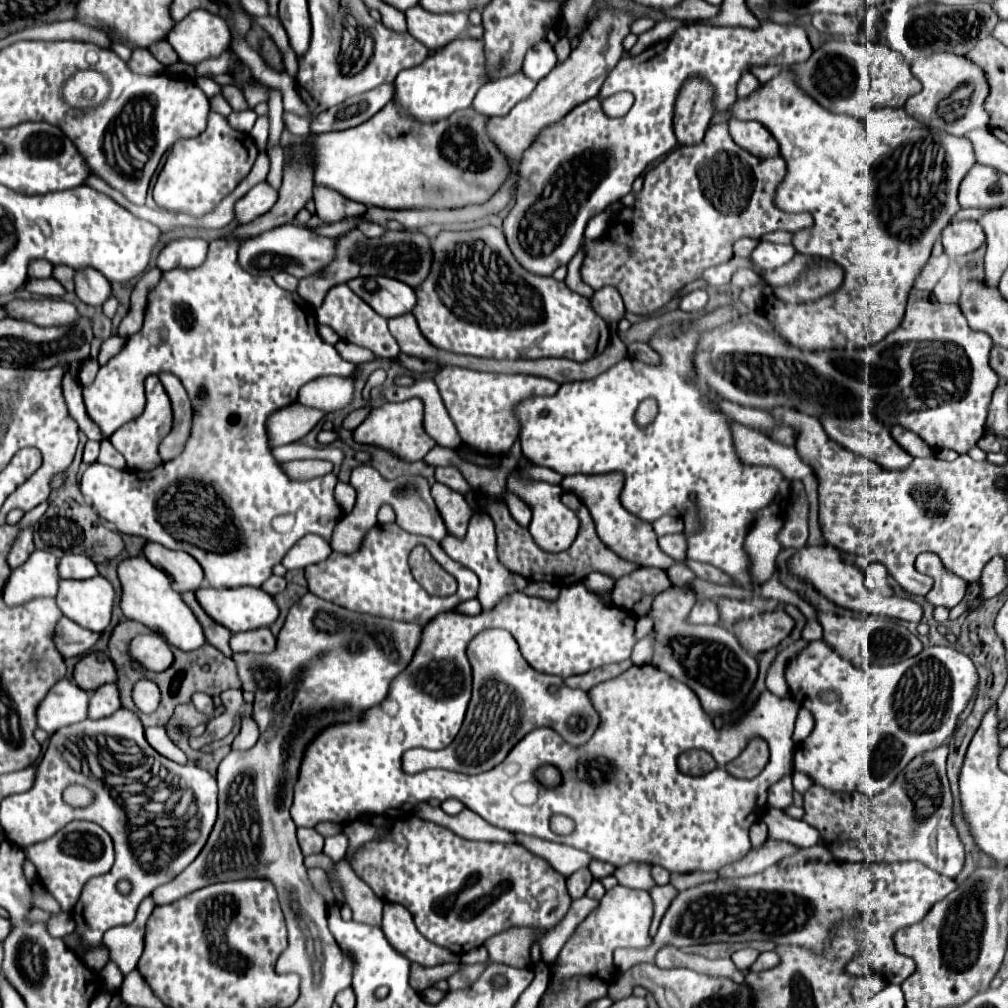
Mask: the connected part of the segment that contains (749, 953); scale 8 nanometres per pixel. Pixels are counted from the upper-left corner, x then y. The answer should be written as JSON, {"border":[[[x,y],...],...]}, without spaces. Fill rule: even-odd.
{"border":[[[741,949],[741,951],[737,951],[737,953],[733,953],[733,963],[741,969],[741,971],[747,971],[753,963],[755,963],[755,959],[759,957],[759,953],[755,951],[755,949]]]}

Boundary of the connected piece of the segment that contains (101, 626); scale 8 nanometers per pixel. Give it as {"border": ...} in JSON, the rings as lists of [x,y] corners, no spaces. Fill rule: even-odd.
{"border":[[[101,575],[85,581],[61,579],[57,605],[63,611],[63,615],[71,621],[79,623],[85,629],[101,633],[111,623],[115,589]]]}

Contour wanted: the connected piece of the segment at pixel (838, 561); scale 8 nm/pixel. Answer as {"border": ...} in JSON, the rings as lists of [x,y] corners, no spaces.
{"border":[[[821,545],[821,547],[809,547],[809,549],[801,549],[797,553],[797,557],[793,557],[789,561],[789,567],[795,575],[807,577],[807,581],[821,591],[827,599],[831,599],[833,603],[851,609],[851,611],[865,611],[867,609],[867,601],[869,601],[869,591],[865,587],[865,573],[859,565],[849,563],[843,553],[833,547],[833,545]]]}

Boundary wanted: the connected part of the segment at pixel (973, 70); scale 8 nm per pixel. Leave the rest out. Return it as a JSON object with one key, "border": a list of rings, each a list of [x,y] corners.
{"border":[[[943,51],[937,55],[913,59],[911,73],[921,81],[923,89],[907,99],[905,111],[919,119],[923,125],[947,131],[951,135],[965,135],[973,129],[989,127],[989,111],[985,111],[989,83],[985,79],[985,71],[967,59],[967,55]]]}

